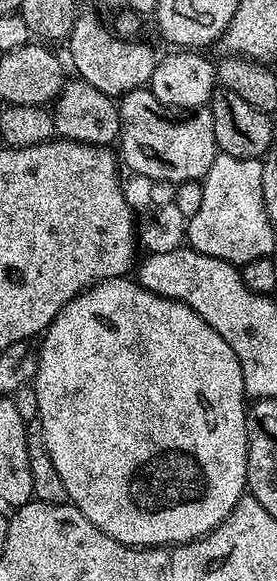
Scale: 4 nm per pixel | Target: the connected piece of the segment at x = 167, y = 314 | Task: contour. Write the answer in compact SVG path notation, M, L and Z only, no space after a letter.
M129 276L106 278L105 281L96 282L88 290L83 290L81 293L76 294L54 316L53 323L44 330L41 340L41 350L38 349L36 351L37 372L31 381L35 392L35 400L37 401L36 421L43 424L43 440L47 444L47 452L51 456L51 464L55 464L59 477L63 479L63 488L67 488L67 499L72 506L79 508L79 512L83 512L83 516L87 516L87 520L91 520L91 524L95 524L95 528L99 528L104 534L111 536L124 546L180 546L183 542L194 542L196 538L201 538L204 534L210 534L235 508L235 504L247 490L247 420L245 419L247 395L243 384L241 365L235 356L235 352L231 352L231 344L227 344L227 340L223 340L223 336L219 336L219 332L215 332L215 328L208 326L190 306L185 305L184 302L177 302L173 298L159 296L155 292L143 288L140 282Z

